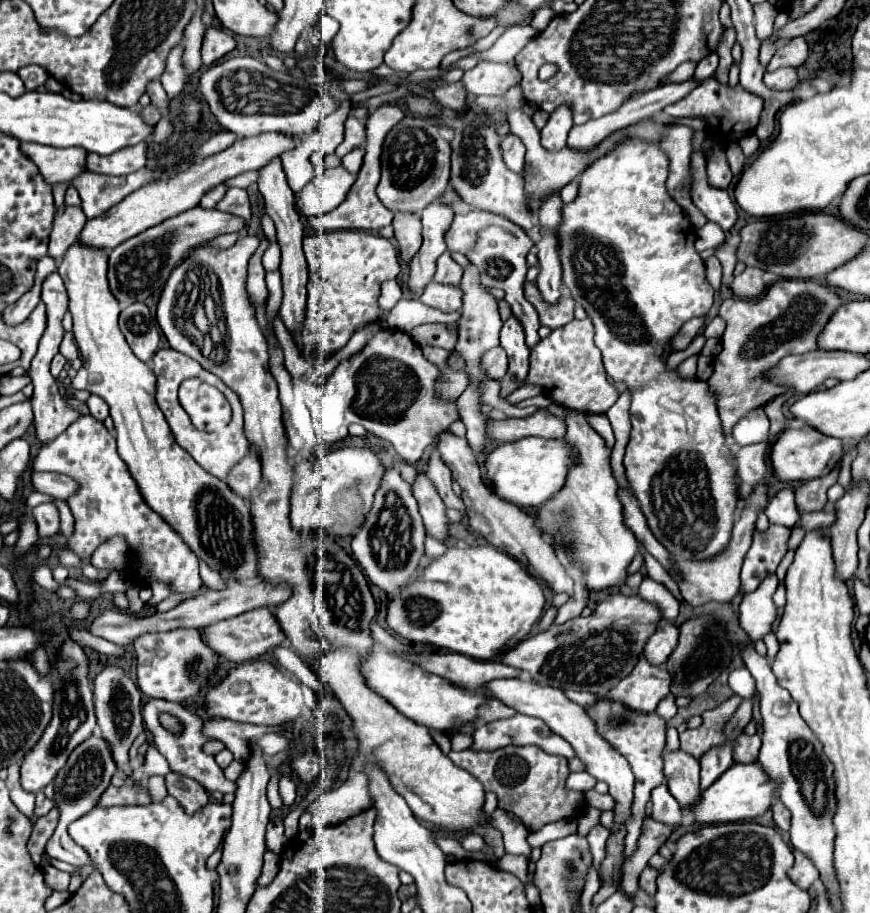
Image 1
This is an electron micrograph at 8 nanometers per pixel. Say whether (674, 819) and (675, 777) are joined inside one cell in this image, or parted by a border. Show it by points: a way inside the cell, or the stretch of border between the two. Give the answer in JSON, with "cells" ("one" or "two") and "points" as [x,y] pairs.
{"cells":"two","points":[[665,783],[672,796],[683,807]]}

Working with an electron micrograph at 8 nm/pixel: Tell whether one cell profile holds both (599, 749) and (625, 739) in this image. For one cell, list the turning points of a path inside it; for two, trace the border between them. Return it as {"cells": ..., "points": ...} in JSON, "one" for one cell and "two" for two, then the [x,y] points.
{"cells":"two","points":[[584,707],[586,714],[594,719],[598,734],[628,761],[634,773],[633,818],[627,824]]}

